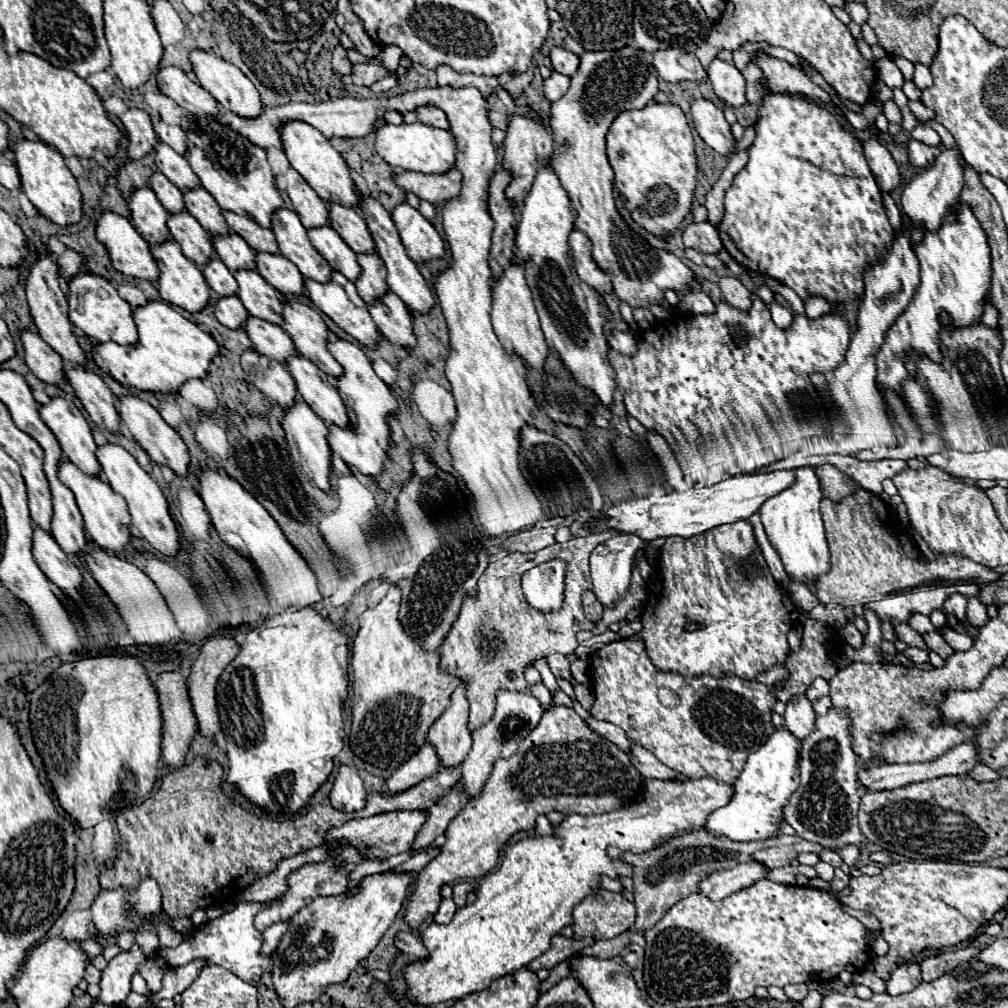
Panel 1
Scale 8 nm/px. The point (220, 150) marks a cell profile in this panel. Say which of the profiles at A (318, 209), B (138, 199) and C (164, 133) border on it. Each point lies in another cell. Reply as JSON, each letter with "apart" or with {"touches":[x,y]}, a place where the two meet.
{"A":{"touches":[279,191]},"B":"apart","C":{"touches":[187,142]}}

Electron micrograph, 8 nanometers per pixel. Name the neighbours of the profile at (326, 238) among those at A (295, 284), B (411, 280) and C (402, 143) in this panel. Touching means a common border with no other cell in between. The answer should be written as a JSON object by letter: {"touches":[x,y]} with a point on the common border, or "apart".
{"A":"apart","B":"apart","C":"apart"}

